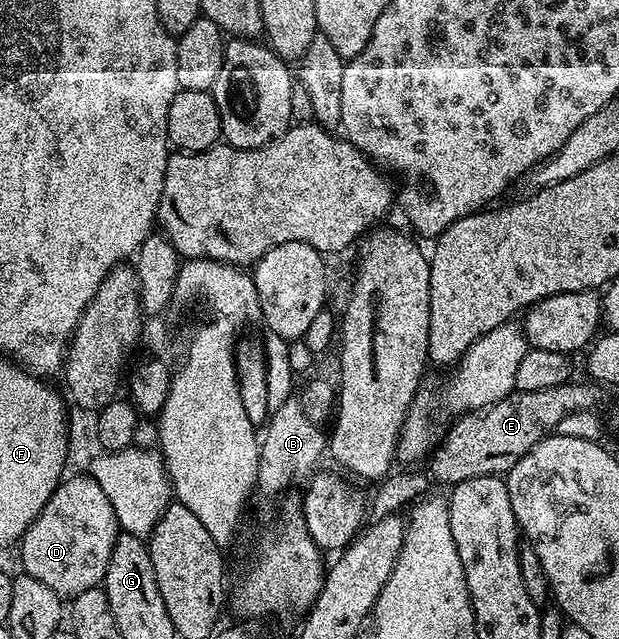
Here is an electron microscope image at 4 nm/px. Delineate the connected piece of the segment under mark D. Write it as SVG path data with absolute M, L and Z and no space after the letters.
M89 475L70 477L61 480L54 495L50 495L46 507L42 507L38 519L30 523L30 527L18 542L20 561L24 564L23 572L38 579L38 583L46 583L46 587L50 587L50 591L54 591L62 599L74 599L82 591L90 591L103 582L110 555L114 555L116 538L122 532L119 522L116 521L114 507L110 505L105 492L95 479Z

